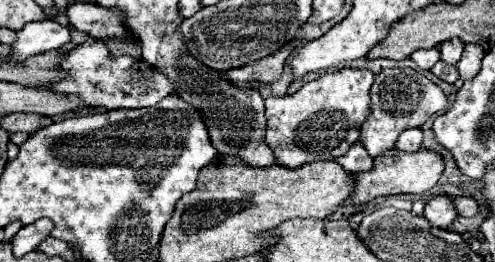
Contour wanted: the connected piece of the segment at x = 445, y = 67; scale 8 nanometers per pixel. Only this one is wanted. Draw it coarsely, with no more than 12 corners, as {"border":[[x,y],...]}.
{"border":[[436,62],[432,74],[454,84],[458,80],[456,66]]}

